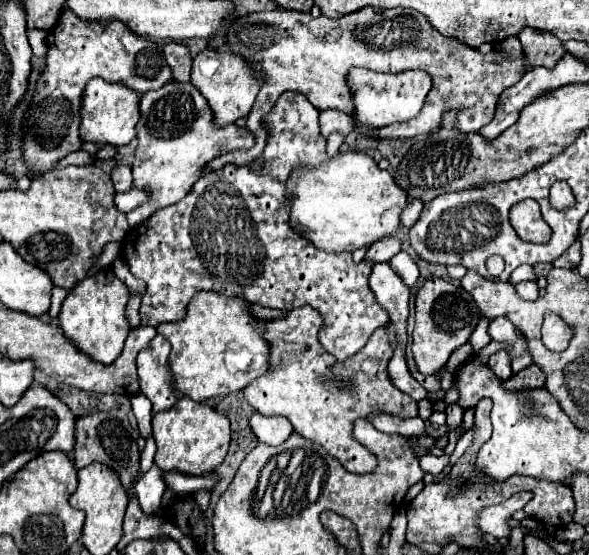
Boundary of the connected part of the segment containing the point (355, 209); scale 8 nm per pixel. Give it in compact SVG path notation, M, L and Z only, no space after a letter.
M346 151L336 157L330 157L328 161L320 163L318 167L302 167L296 165L288 177L286 185L288 197L292 197L290 203L290 225L298 233L302 233L316 249L324 249L328 253L342 253L342 251L356 251L360 247L368 247L374 241L382 237L394 235L396 227L400 225L400 215L404 207L408 205L406 193L394 183L392 175L388 171L378 169L376 161L362 153L362 151Z

